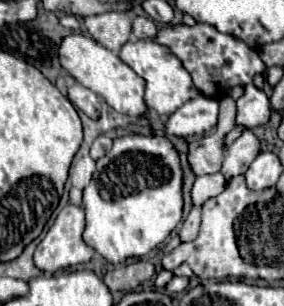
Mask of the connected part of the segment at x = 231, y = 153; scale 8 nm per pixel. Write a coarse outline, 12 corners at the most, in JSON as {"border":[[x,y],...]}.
{"border":[[252,130],[226,150],[222,174],[230,180],[246,174],[260,154],[260,140]]}

